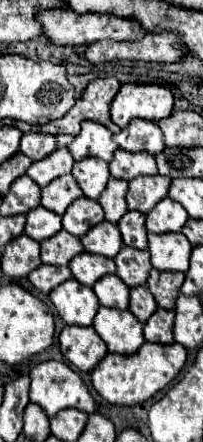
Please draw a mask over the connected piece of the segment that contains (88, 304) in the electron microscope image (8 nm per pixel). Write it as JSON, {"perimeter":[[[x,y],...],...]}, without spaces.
{"perimeter":[[[68,279],[52,289],[50,299],[68,325],[92,325],[92,319],[100,307],[96,293],[76,279]]]}

